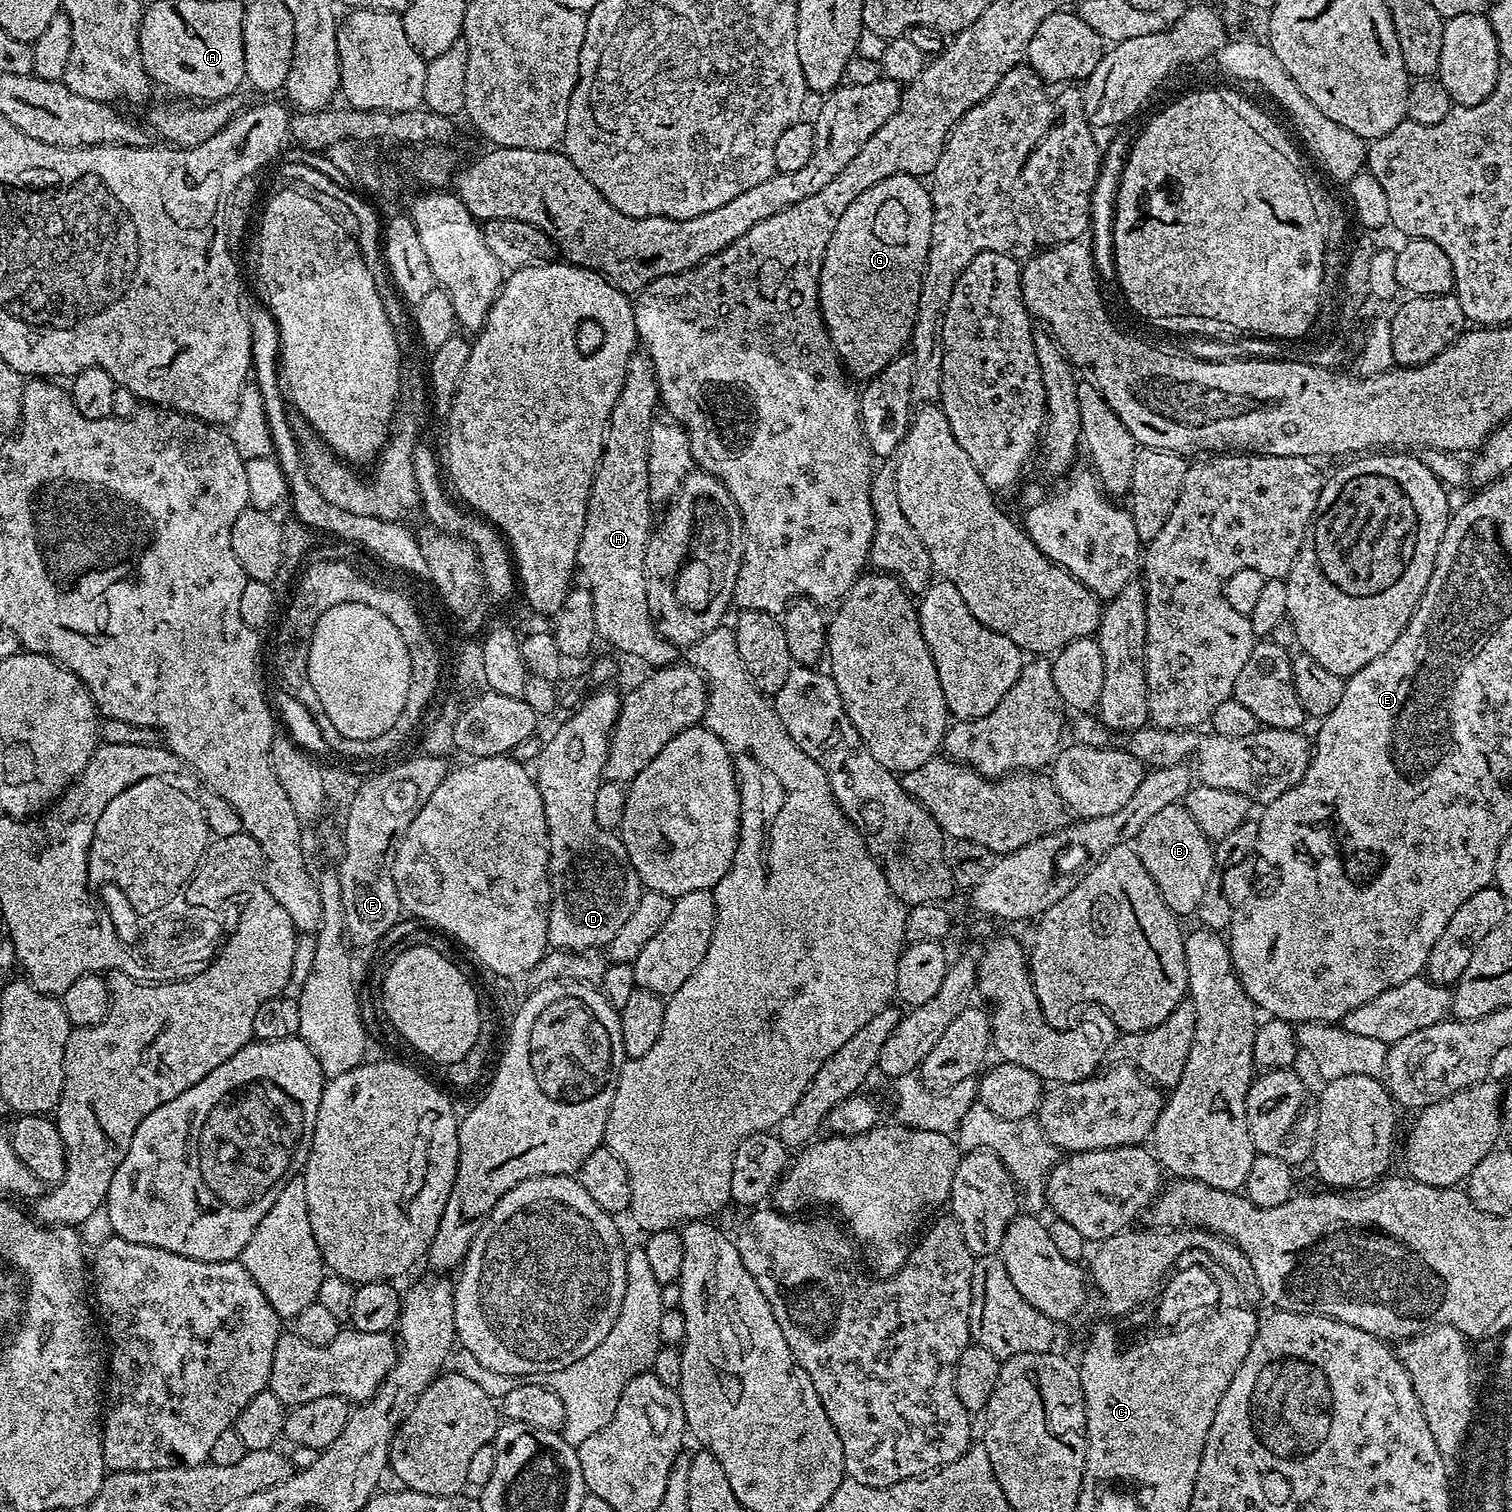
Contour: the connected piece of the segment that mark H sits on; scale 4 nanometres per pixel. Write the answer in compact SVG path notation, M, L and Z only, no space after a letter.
M633 355L628 364L626 378L622 386L622 394L618 394L618 402L614 402L612 413L608 419L608 429L604 431L604 449L592 479L592 489L588 495L588 509L584 519L584 529L580 535L580 545L576 555L576 567L579 575L584 575L583 587L592 596L592 610L596 623L596 635L605 640L612 648L617 648L624 656L644 656L649 669L670 668L677 663L677 645L657 635L656 628L648 614L644 599L644 550L648 534L654 526L654 505L647 496L647 456L648 435L654 421L652 411L658 408L656 378L652 375L652 367L643 355Z

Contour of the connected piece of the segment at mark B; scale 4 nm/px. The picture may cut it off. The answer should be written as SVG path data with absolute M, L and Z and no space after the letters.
M1180 804L1166 806L1166 810L1154 814L1146 826L1137 834L1134 847L1138 858L1142 858L1142 866L1154 878L1166 906L1175 912L1177 917L1191 917L1196 911L1198 902L1202 902L1202 890L1206 890L1206 882L1214 875L1212 853L1213 841L1202 834L1198 822Z

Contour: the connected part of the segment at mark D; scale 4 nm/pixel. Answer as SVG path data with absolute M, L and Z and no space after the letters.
M600 686L593 696L585 695L582 703L548 741L540 744L534 767L536 789L542 800L544 821L548 831L548 943L562 952L590 952L603 949L630 918L638 902L642 885L628 866L619 839L609 829L596 824L594 794L600 788L604 762L608 757L608 741L620 713L621 693Z

